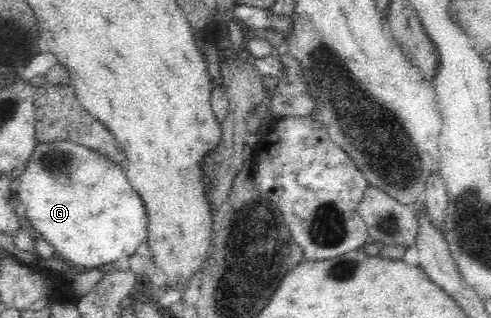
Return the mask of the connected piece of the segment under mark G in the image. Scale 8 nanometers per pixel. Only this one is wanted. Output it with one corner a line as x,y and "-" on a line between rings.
74,142
37,146
25,166
16,194
26,210
27,219
35,232
49,242
56,252
60,252
72,266
85,266
86,269
108,266
122,257
129,257
139,244
147,242
148,219
144,202
130,188
122,172
124,167
118,168
106,156

